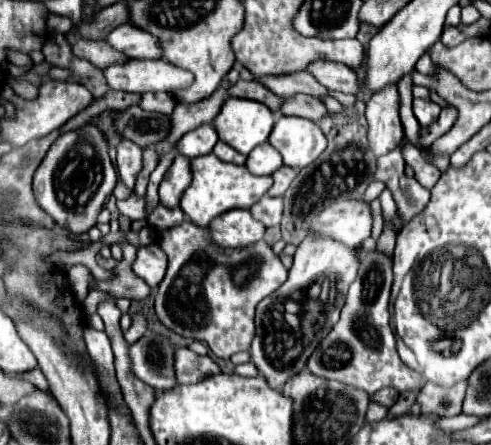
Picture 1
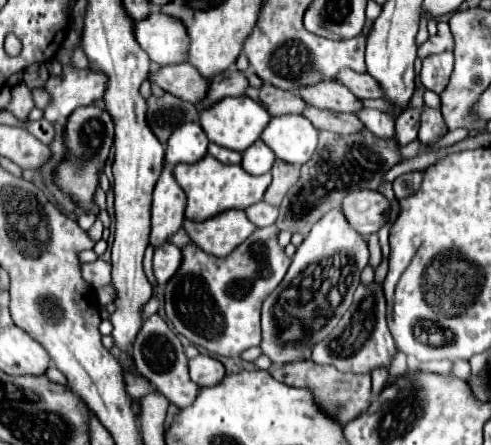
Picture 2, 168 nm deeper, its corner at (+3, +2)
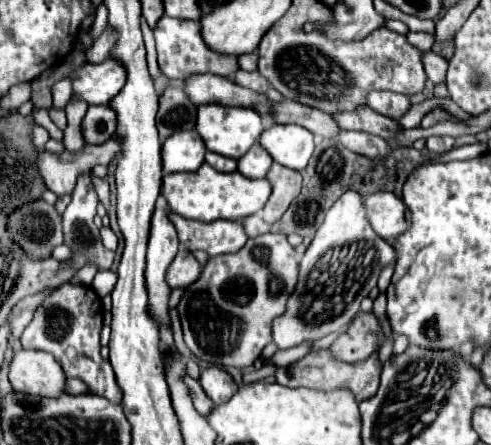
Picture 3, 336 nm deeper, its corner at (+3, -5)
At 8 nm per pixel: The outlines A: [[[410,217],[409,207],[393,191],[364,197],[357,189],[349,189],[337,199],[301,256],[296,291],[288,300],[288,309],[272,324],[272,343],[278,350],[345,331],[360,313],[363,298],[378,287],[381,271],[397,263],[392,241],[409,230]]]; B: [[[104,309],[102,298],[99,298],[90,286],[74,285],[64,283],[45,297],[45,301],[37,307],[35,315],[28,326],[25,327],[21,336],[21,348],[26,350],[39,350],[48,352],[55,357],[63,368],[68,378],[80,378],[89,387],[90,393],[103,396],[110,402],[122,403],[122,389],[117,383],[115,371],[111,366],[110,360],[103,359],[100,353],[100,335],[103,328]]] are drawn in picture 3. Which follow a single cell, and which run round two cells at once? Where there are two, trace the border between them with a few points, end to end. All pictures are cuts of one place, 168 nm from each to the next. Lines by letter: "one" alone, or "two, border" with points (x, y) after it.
A: two, border (364, 197), (367, 219), (372, 229), (378, 235), (391, 241)
B: one

